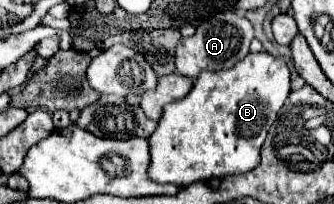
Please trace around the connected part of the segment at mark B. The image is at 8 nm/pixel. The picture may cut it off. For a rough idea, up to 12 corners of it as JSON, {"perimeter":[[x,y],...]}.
{"perimeter":[[266,51],[168,103],[150,177],[188,187],[260,163],[290,93]]}

